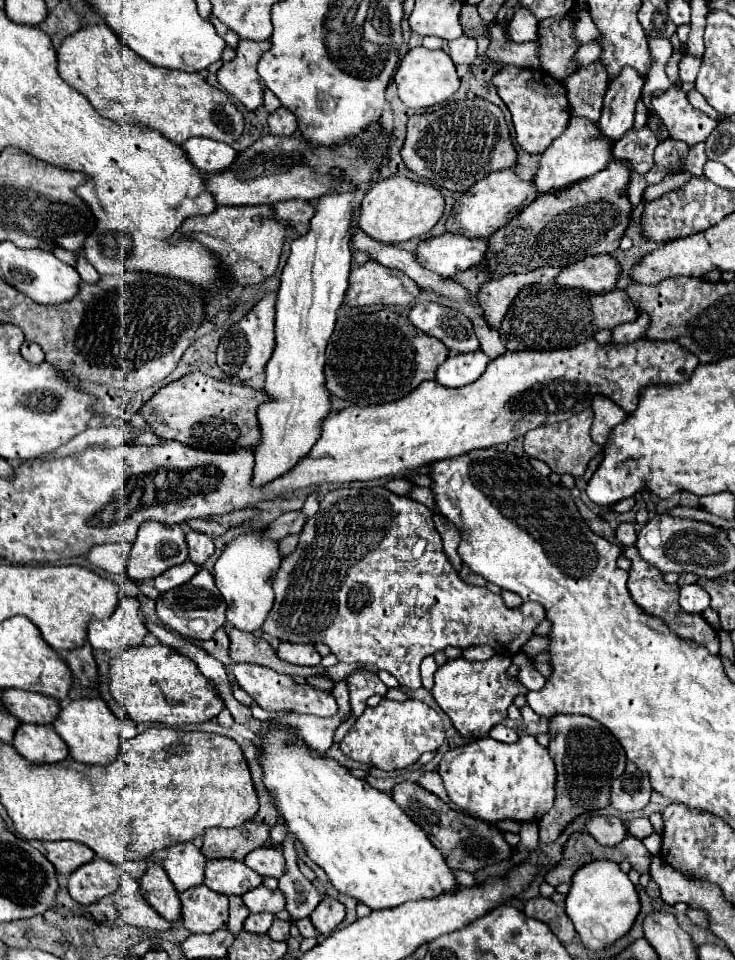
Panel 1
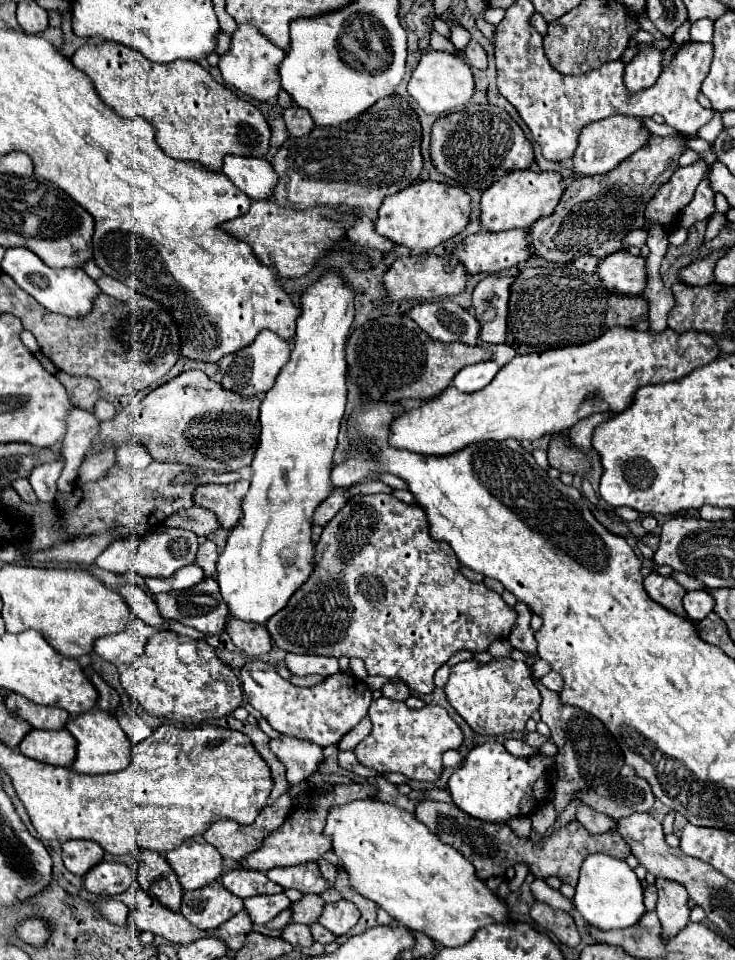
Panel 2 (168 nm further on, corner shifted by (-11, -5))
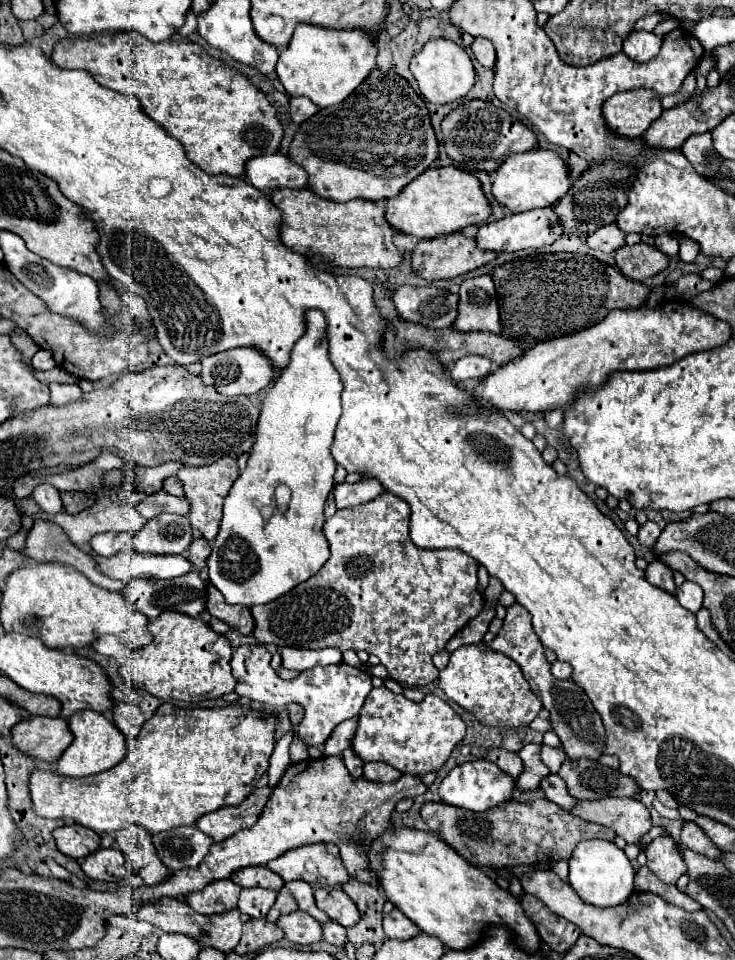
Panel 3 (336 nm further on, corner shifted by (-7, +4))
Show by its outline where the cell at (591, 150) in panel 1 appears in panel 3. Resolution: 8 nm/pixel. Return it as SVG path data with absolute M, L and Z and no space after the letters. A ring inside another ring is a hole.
M631 90L611 96L603 104L603 120L611 134L639 138L663 112L659 96L653 90Z

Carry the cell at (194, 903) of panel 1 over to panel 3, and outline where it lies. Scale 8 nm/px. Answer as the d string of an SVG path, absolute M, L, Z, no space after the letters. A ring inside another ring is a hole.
M215 880L203 890L191 892L185 896L185 902L199 914L219 914L229 912L237 906L239 886L231 880Z

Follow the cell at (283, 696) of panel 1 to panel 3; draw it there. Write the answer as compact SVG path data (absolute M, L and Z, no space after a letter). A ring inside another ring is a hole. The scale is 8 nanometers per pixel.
M261 644L239 646L233 652L231 668L233 668L233 676L237 680L235 692L239 696L245 696L255 702L271 704L277 708L287 708L289 704L303 706L305 714L303 714L303 720L297 724L297 734L307 746L323 746L337 724L359 714L367 694L373 688L371 676L365 670L353 668L345 662L305 670L295 680L281 680L277 676L277 672L271 668L269 650Z

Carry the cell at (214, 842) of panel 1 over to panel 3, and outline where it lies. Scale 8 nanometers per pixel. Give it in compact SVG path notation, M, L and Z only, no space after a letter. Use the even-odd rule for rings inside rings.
M269 786L253 790L243 804L233 808L221 808L201 816L201 820L197 822L197 828L207 836L211 836L215 842L223 842L231 838L235 832L251 828L259 820L263 806L271 798L271 792L273 788Z

